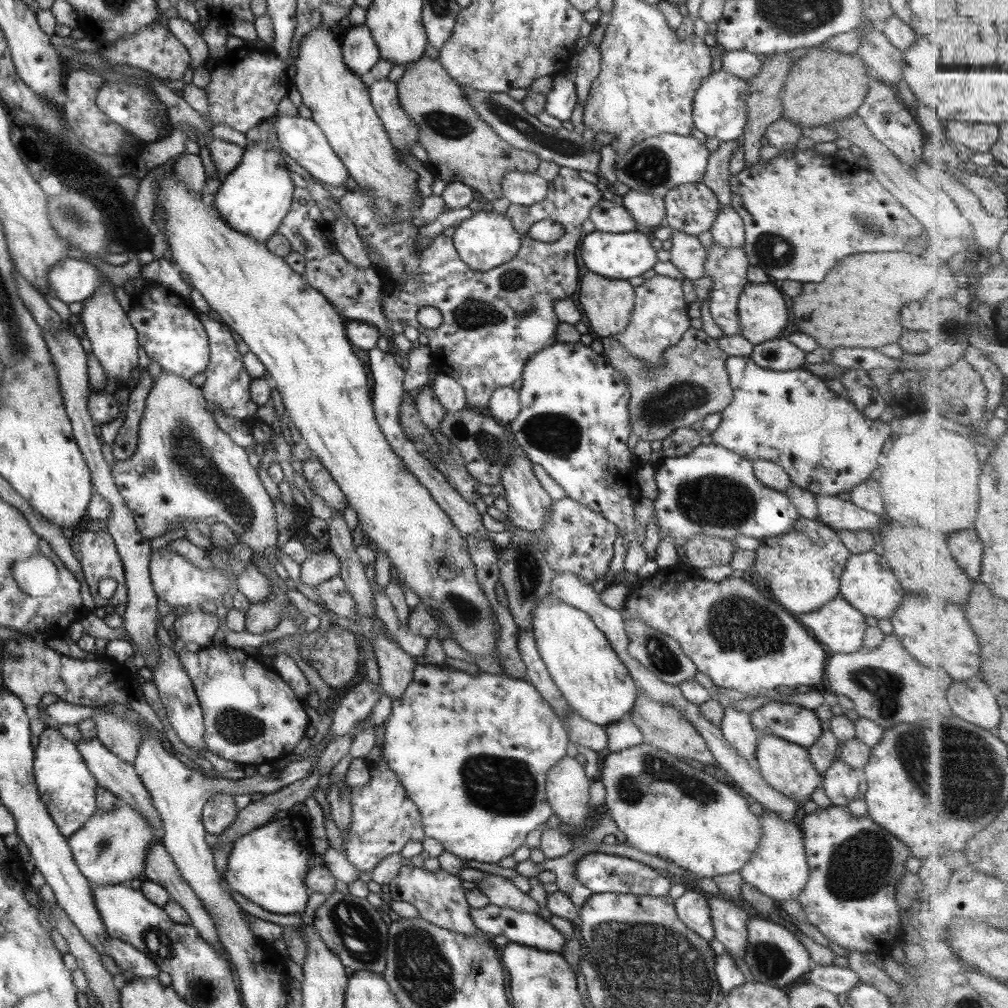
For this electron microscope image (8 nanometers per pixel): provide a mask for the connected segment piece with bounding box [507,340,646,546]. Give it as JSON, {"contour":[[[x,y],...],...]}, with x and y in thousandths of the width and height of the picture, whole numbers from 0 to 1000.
{"contour":[[[552,338],[544,345],[539,345],[536,349],[529,351],[522,359],[518,370],[518,383],[515,387],[515,396],[517,399],[517,408],[514,413],[506,419],[503,423],[507,428],[507,431],[511,433],[510,437],[517,443],[517,445],[523,450],[523,453],[528,459],[535,460],[540,463],[540,466],[550,475],[562,488],[563,492],[567,496],[573,497],[575,500],[585,504],[587,508],[593,508],[597,510],[605,520],[609,520],[612,526],[612,532],[621,534],[623,540],[635,540],[641,536],[640,529],[633,529],[633,523],[631,523],[631,513],[629,513],[629,499],[633,494],[637,494],[632,478],[632,468],[635,466],[637,460],[629,453],[625,453],[625,447],[623,447],[623,441],[621,441],[623,433],[625,433],[626,425],[623,411],[623,398],[625,395],[625,388],[622,381],[617,378],[613,368],[602,358],[598,351],[591,350],[587,344],[579,342],[575,338],[568,340],[561,340]]]}

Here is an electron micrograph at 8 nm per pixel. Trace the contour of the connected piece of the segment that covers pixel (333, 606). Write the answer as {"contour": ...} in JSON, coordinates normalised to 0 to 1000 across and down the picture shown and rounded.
{"contour":[[[336,570],[319,577],[313,583],[313,588],[317,591],[316,596],[331,610],[347,615],[354,613],[354,597]]]}

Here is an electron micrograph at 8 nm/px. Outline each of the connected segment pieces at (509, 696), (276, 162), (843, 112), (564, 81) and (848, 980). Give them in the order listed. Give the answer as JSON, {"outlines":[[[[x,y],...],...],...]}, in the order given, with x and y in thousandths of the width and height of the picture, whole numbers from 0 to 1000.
{"outlines":[[[[438,659],[413,660],[410,674],[401,686],[399,692],[389,695],[388,709],[381,720],[383,726],[379,739],[381,744],[379,751],[383,753],[387,764],[399,777],[403,790],[416,802],[420,812],[422,829],[435,833],[440,844],[447,845],[460,854],[474,853],[474,855],[493,857],[499,851],[509,849],[512,843],[522,836],[522,829],[531,821],[538,820],[540,815],[548,810],[548,801],[542,795],[543,768],[546,762],[563,750],[562,742],[563,742],[564,732],[556,711],[539,694],[530,680],[524,676],[505,672],[503,669],[490,669],[477,665],[473,670],[470,670],[454,664],[445,664],[444,661]]],[[[260,137],[256,142],[245,144],[238,164],[229,173],[221,175],[219,185],[212,194],[212,204],[219,216],[234,230],[264,240],[275,231],[280,217],[288,208],[291,188],[293,188],[284,162],[276,150]]],[[[808,47],[804,49],[794,60],[787,63],[787,67],[781,74],[781,79],[776,91],[776,117],[787,119],[797,127],[809,125],[821,125],[825,122],[831,123],[833,118],[847,115],[851,107],[855,105],[866,76],[863,68],[851,54],[833,54],[827,50],[815,50]]],[[[562,73],[549,76],[546,92],[542,94],[541,111],[544,114],[557,119],[564,119],[573,103],[572,90],[568,78],[563,78]]],[[[806,958],[801,967],[804,975],[809,976],[815,982],[821,982],[825,986],[841,985],[847,978],[854,975],[853,967],[843,959]]]]}

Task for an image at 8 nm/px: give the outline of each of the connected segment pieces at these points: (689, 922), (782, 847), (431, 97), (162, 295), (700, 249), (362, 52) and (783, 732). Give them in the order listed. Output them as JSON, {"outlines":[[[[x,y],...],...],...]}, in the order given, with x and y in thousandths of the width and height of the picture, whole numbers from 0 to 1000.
{"outlines":[[[[684,881],[677,889],[669,893],[675,913],[692,929],[701,934],[709,931],[705,903],[700,888],[688,881]]],[[[759,804],[755,812],[755,834],[746,851],[733,865],[737,875],[751,881],[764,891],[788,893],[796,885],[803,872],[804,860],[799,849],[797,825],[794,820],[783,813],[774,812],[770,806]]],[[[422,55],[415,58],[411,63],[401,71],[401,75],[395,79],[395,98],[399,110],[407,116],[414,125],[414,142],[423,149],[425,158],[423,165],[434,178],[447,182],[458,181],[464,186],[471,187],[478,193],[478,200],[484,203],[487,199],[498,196],[497,182],[500,175],[511,170],[520,172],[532,172],[537,159],[534,155],[521,149],[514,149],[498,139],[489,127],[486,127],[468,108],[466,100],[460,96],[459,88],[454,84],[438,66],[437,60],[429,60]]],[[[146,279],[141,290],[130,294],[127,318],[136,327],[138,343],[160,366],[188,378],[207,362],[207,335],[191,306],[176,290],[159,279]]],[[[668,228],[666,236],[666,257],[681,276],[692,278],[699,273],[699,259],[702,255],[701,246],[694,241],[690,234],[685,234],[675,228]]],[[[362,24],[346,27],[339,32],[339,59],[355,76],[367,71],[378,58],[369,33]]],[[[767,695],[745,707],[750,725],[777,732],[786,738],[802,742],[815,730],[815,715],[807,704],[791,698]]]]}

